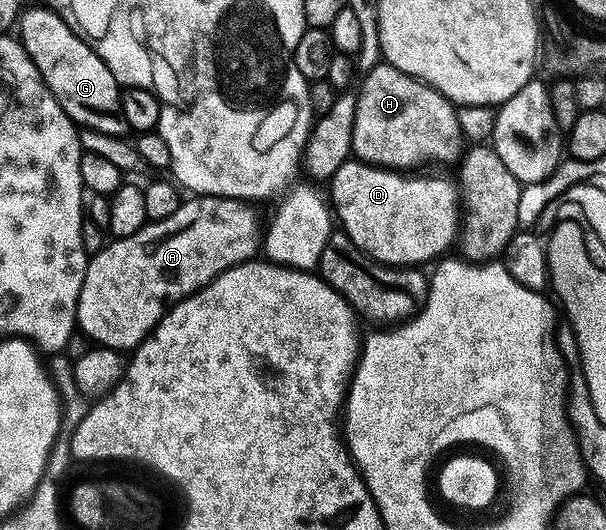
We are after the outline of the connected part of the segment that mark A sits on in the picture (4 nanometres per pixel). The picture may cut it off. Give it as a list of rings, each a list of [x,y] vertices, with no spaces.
[[[194,195],[182,202],[171,218],[150,220],[135,230],[135,234],[110,239],[99,254],[89,257],[83,286],[79,290],[77,328],[81,336],[103,348],[137,348],[180,300],[186,300],[192,292],[198,292],[227,269],[254,259],[263,236],[260,231],[257,233],[257,216],[249,208],[252,207],[243,200]]]

